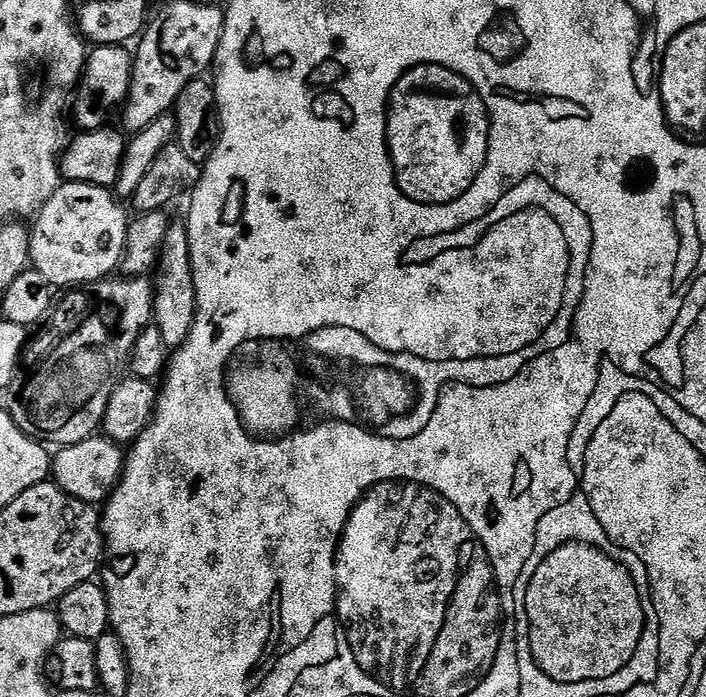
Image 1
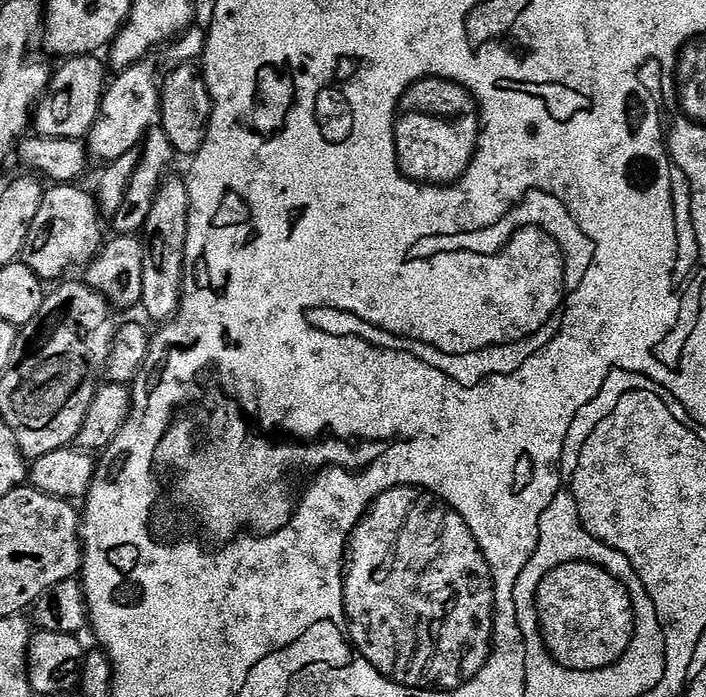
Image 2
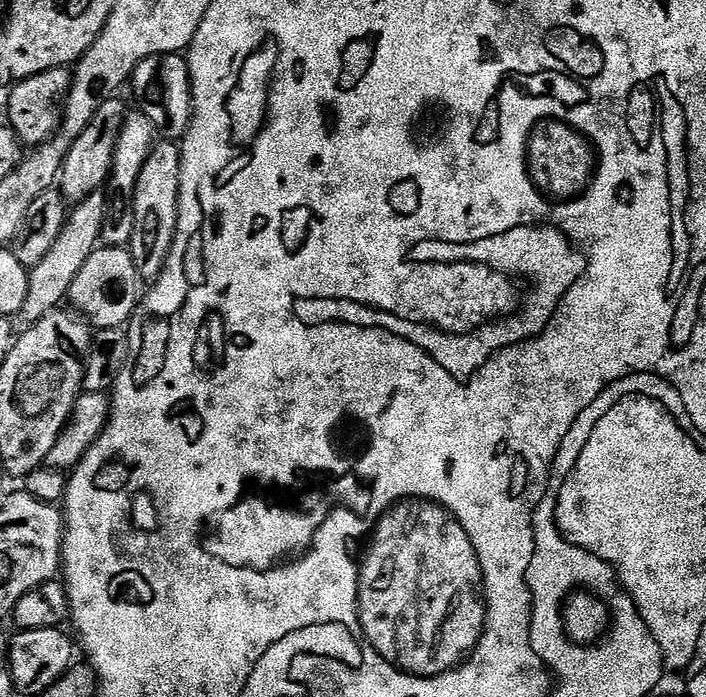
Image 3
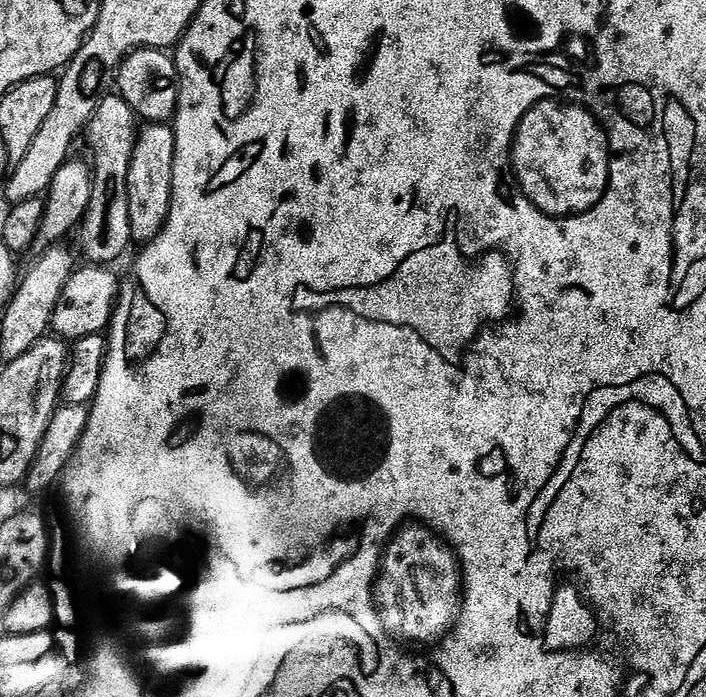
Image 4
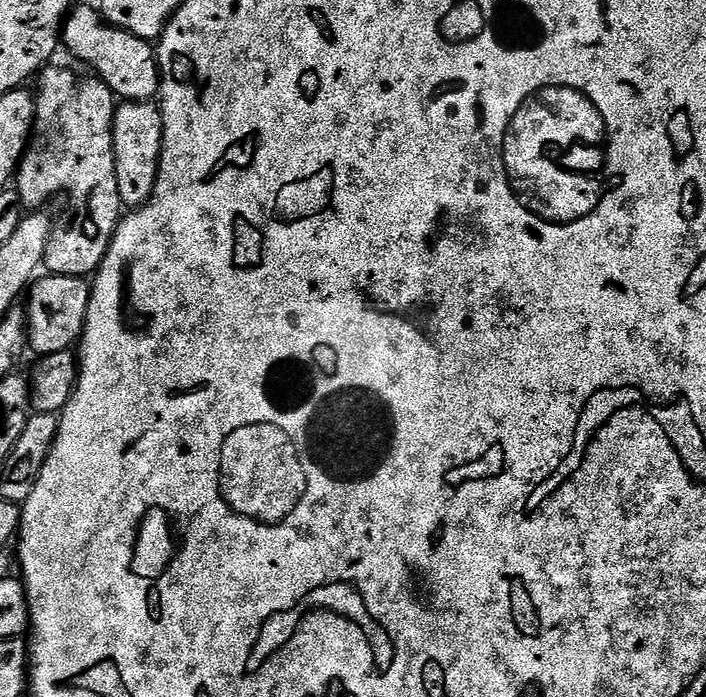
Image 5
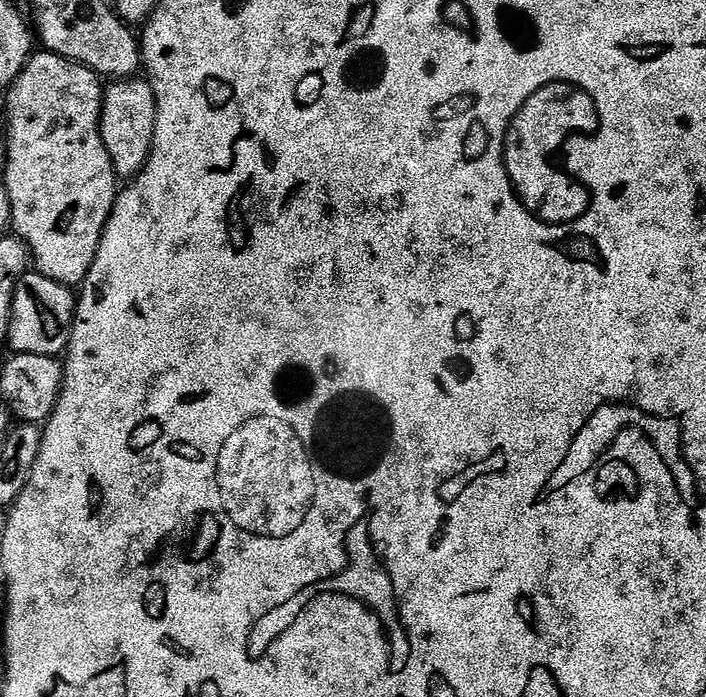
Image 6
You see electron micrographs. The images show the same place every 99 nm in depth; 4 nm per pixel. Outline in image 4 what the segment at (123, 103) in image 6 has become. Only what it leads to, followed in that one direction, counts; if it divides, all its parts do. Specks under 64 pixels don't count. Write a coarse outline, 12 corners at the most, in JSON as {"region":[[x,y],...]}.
{"region":[[164,122],[136,133],[126,174],[132,239],[164,228],[176,135]]}

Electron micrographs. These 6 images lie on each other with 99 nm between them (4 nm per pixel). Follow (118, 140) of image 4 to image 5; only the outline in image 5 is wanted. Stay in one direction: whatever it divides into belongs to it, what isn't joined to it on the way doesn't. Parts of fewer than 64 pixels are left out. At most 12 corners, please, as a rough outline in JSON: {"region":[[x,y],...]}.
{"region":[[48,66],[14,188],[68,192],[44,262],[88,278],[122,219],[99,78]]}

